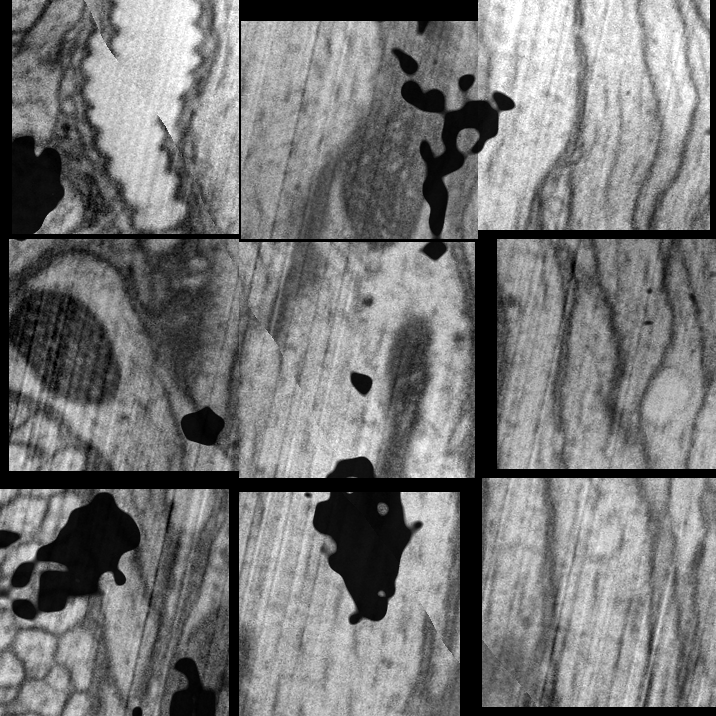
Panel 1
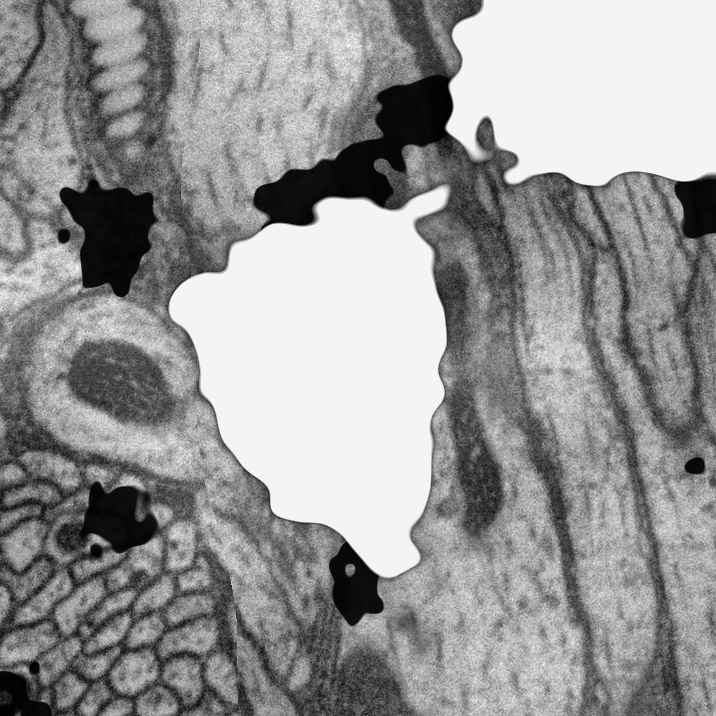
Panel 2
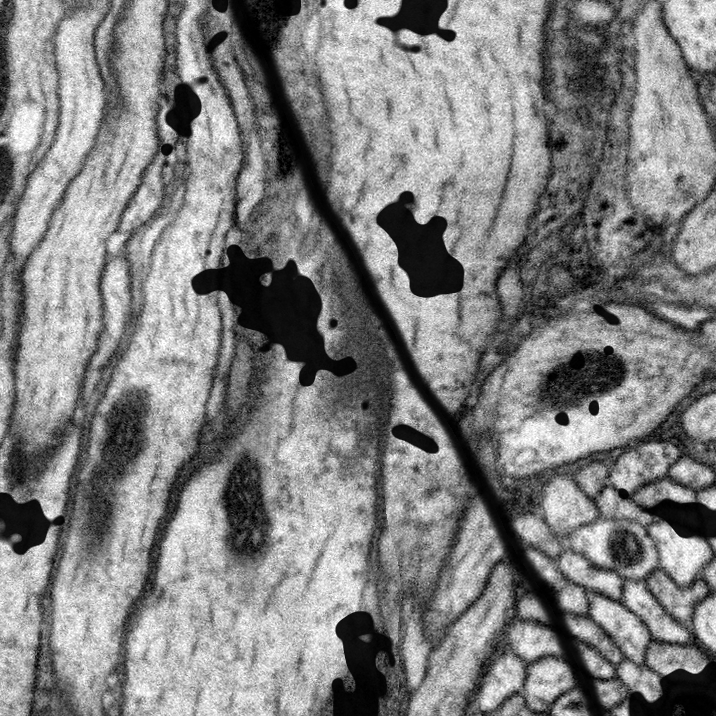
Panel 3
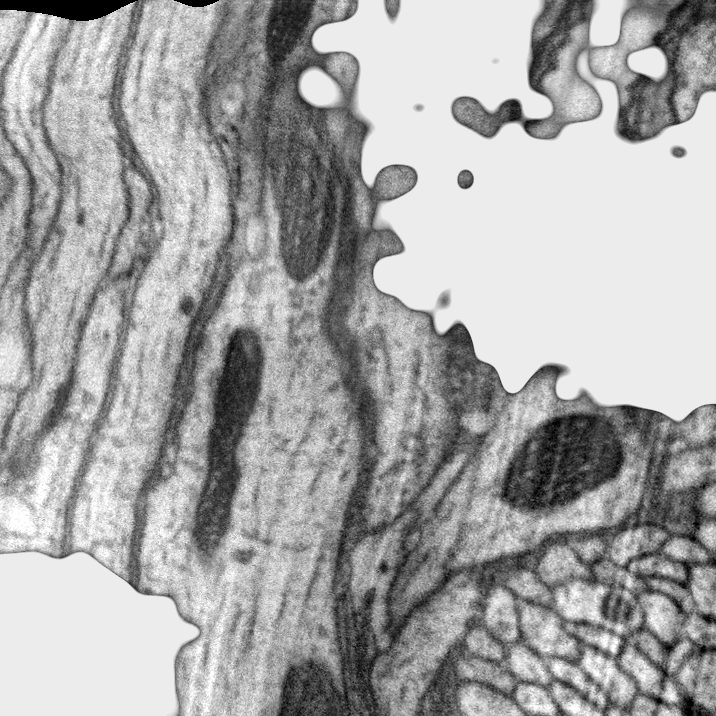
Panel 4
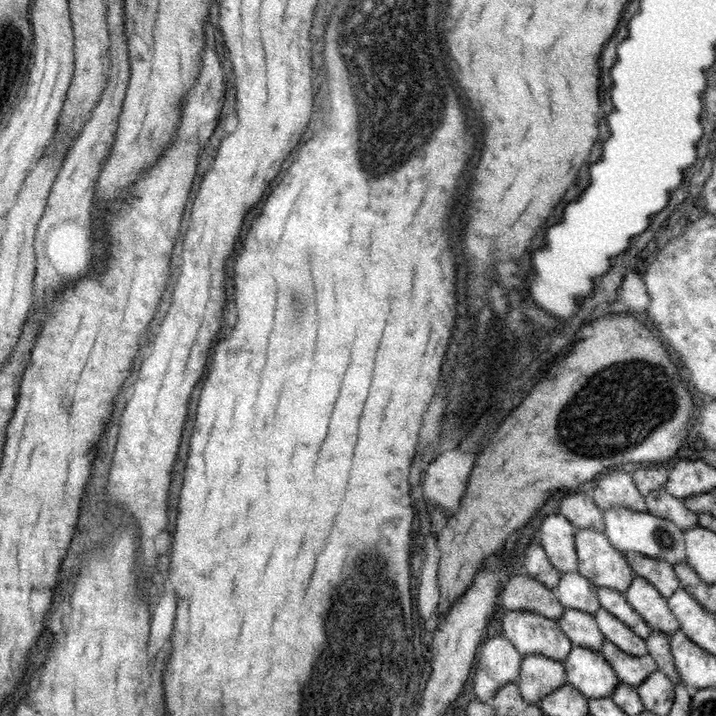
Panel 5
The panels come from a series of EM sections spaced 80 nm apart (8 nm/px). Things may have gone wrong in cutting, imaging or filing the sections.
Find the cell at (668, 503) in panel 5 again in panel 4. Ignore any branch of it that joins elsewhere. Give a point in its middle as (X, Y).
(604, 572)

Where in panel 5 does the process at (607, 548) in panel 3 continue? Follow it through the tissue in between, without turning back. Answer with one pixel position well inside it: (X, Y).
(640, 533)

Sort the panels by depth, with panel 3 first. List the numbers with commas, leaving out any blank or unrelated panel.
3, 2, 4, 1, 5

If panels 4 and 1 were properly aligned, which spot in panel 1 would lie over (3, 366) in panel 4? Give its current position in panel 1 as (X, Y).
(671, 406)

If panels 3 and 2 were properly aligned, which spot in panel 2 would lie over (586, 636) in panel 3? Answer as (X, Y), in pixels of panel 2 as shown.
(105, 616)

